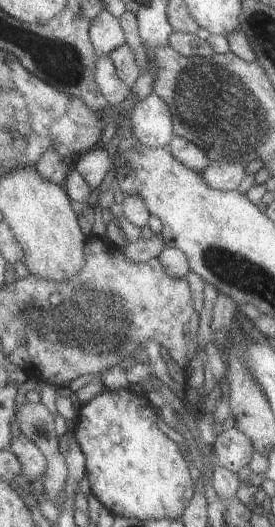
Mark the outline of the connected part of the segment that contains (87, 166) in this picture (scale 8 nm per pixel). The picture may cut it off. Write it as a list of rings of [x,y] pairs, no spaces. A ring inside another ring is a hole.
[[[104,145],[92,147],[86,153],[80,153],[72,161],[72,169],[84,177],[84,181],[92,187],[92,191],[94,191],[94,187],[98,187],[104,181],[106,173],[112,171],[112,167],[116,167],[114,155],[108,157]]]

